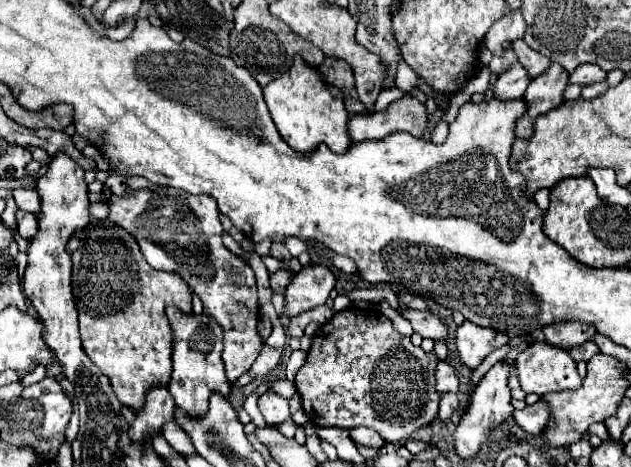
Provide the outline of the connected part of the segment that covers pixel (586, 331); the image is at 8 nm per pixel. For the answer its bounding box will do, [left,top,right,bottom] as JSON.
[543,322,597,350]

